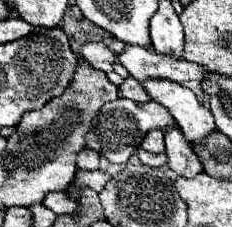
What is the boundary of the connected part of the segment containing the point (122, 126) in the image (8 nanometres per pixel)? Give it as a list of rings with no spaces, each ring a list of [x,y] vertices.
[[[119,97],[115,101],[109,101],[101,107],[99,115],[93,119],[93,129],[87,135],[87,147],[101,153],[103,157],[107,157],[113,163],[127,163],[127,159],[131,157],[133,151],[139,149],[143,137],[153,131],[153,129],[169,129],[175,125],[175,119],[171,117],[171,113],[161,107],[159,103],[133,103],[125,97]]]

